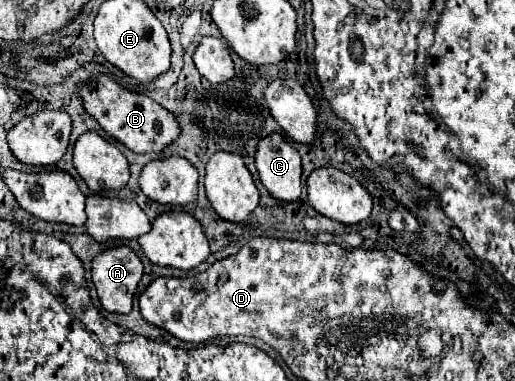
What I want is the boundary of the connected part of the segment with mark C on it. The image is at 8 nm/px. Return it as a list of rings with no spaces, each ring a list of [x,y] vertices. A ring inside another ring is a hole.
[[[269,134],[257,144],[255,168],[267,192],[281,202],[295,202],[301,194],[301,156],[281,136]]]

